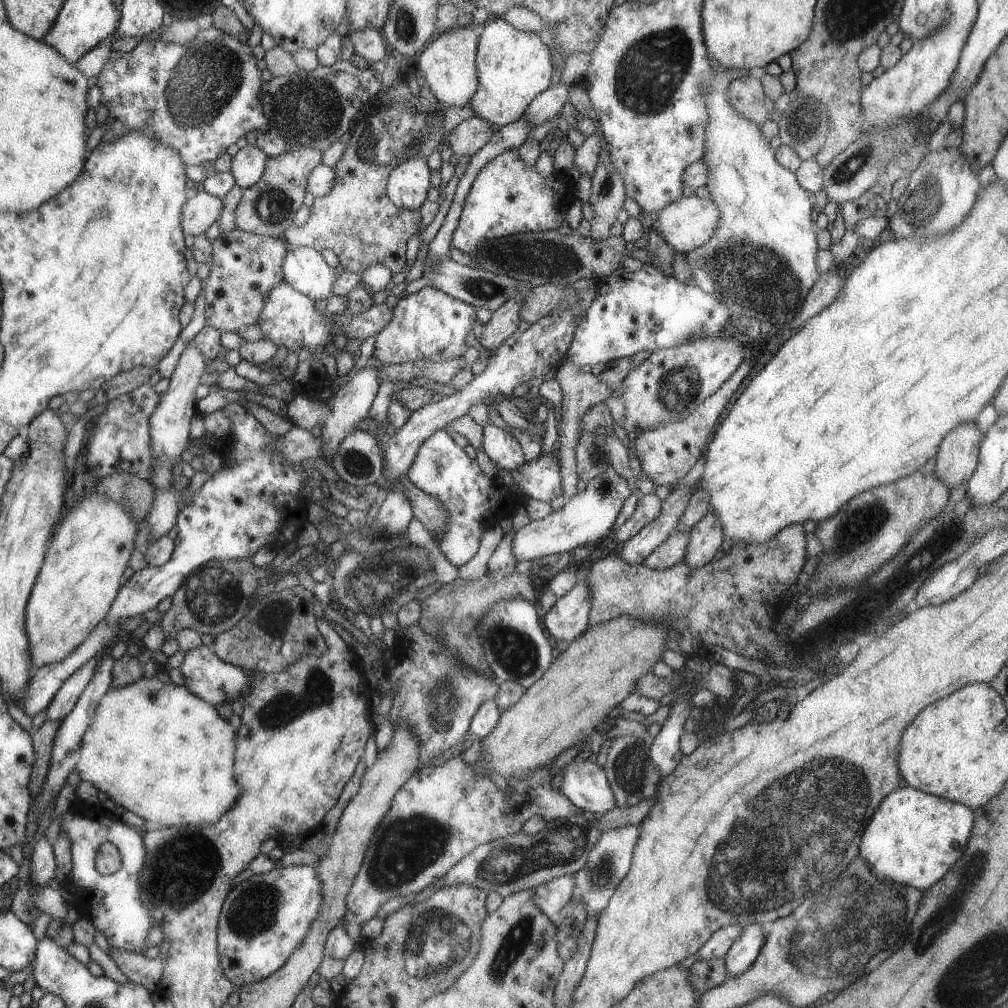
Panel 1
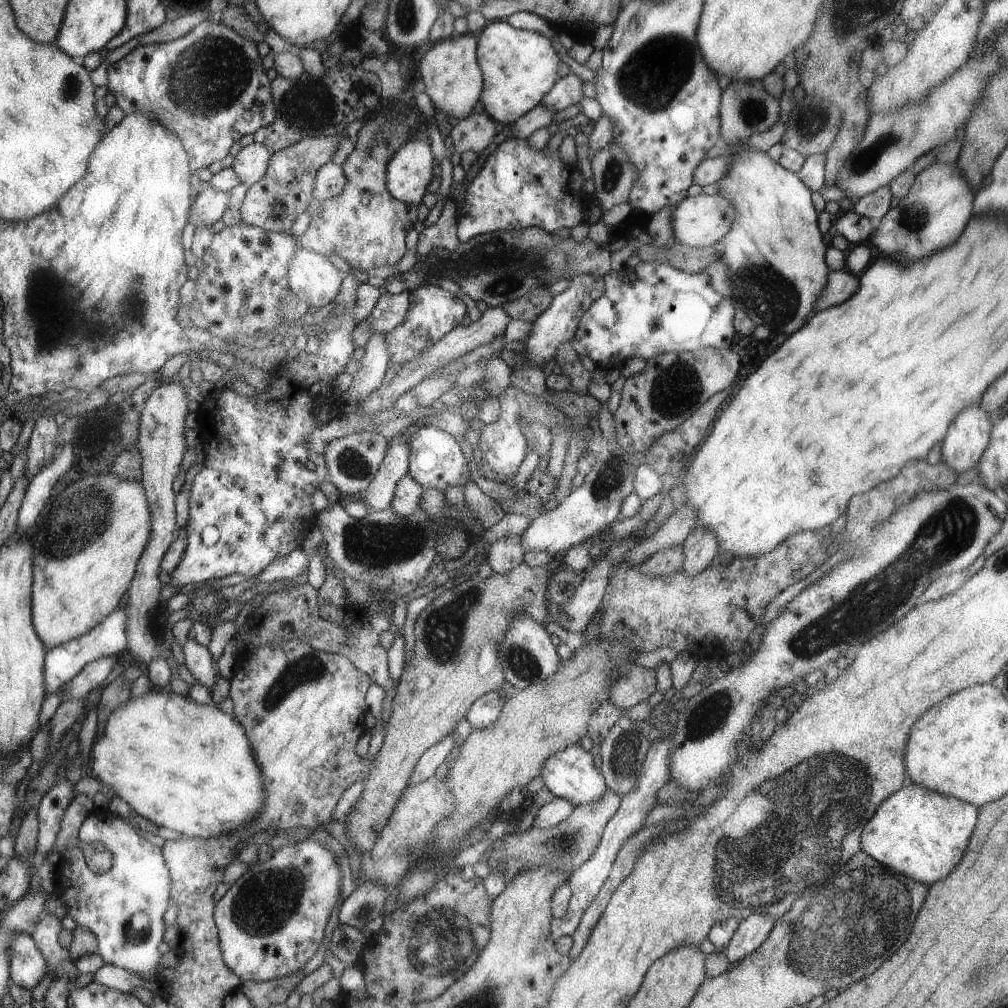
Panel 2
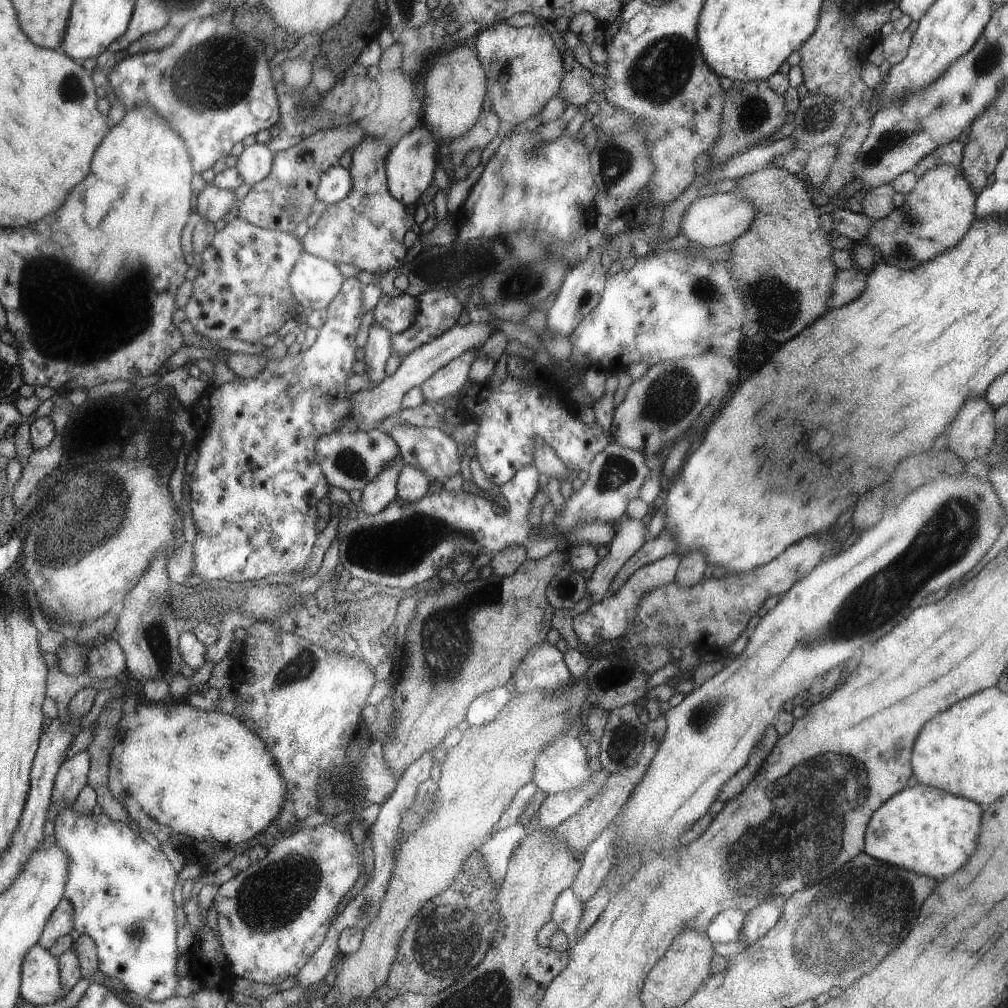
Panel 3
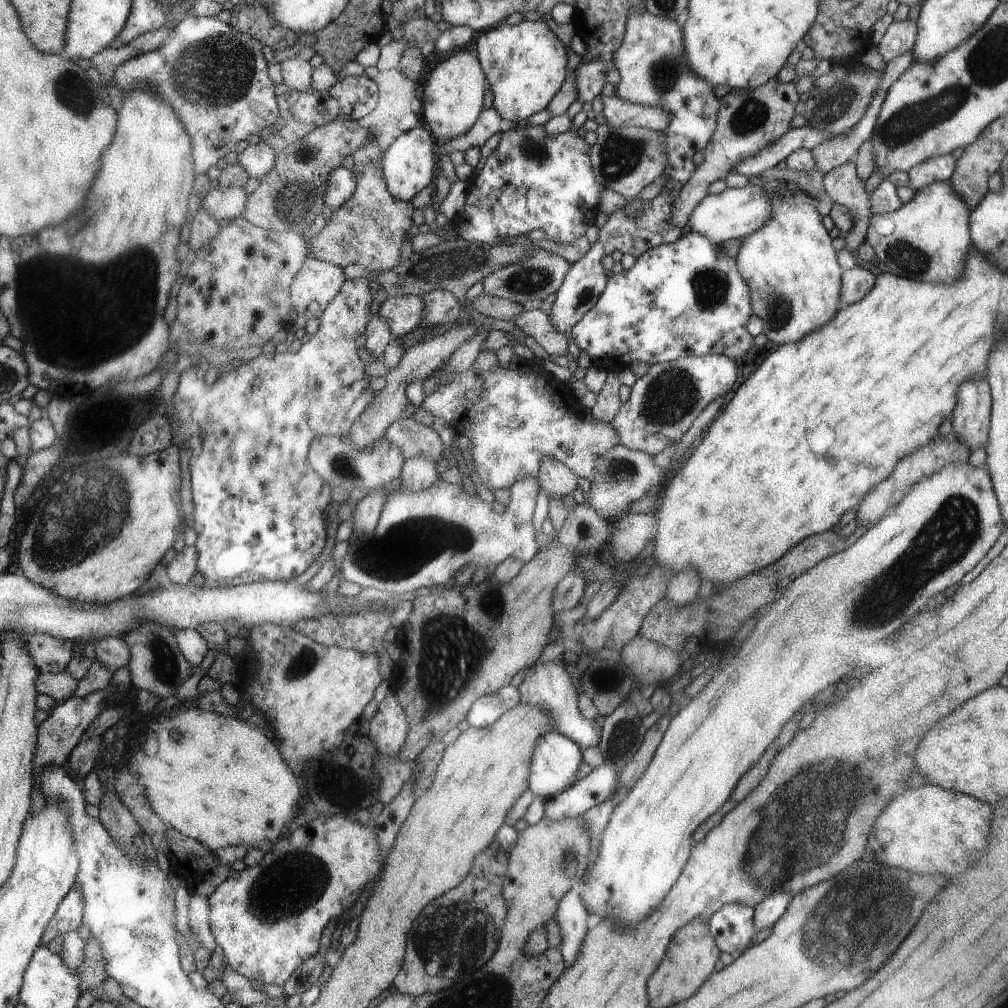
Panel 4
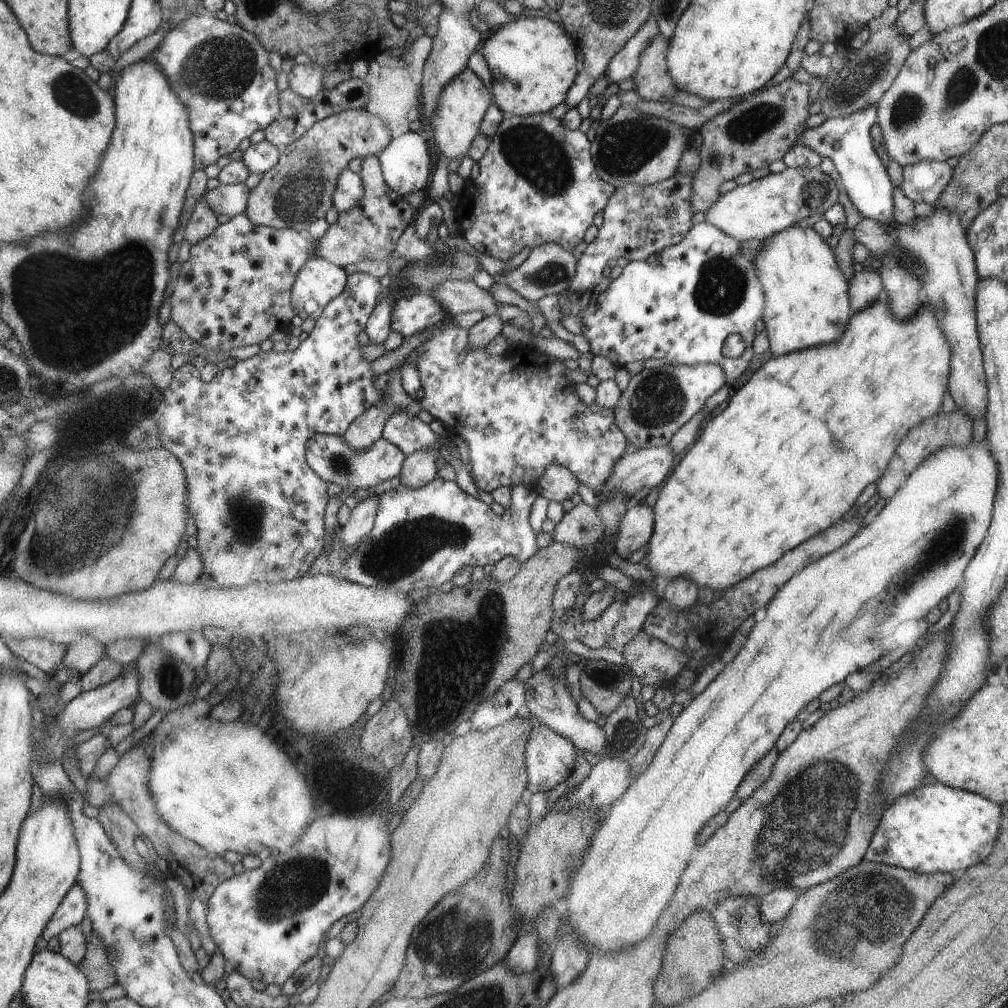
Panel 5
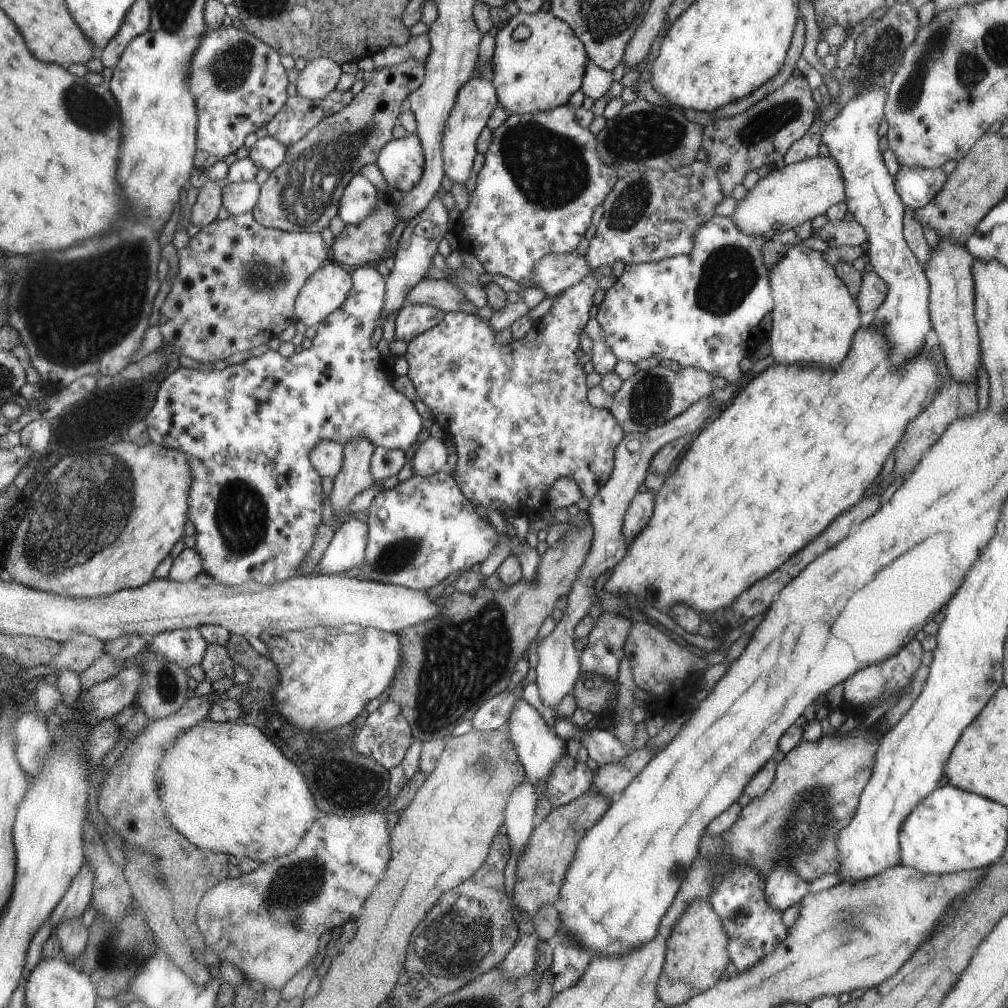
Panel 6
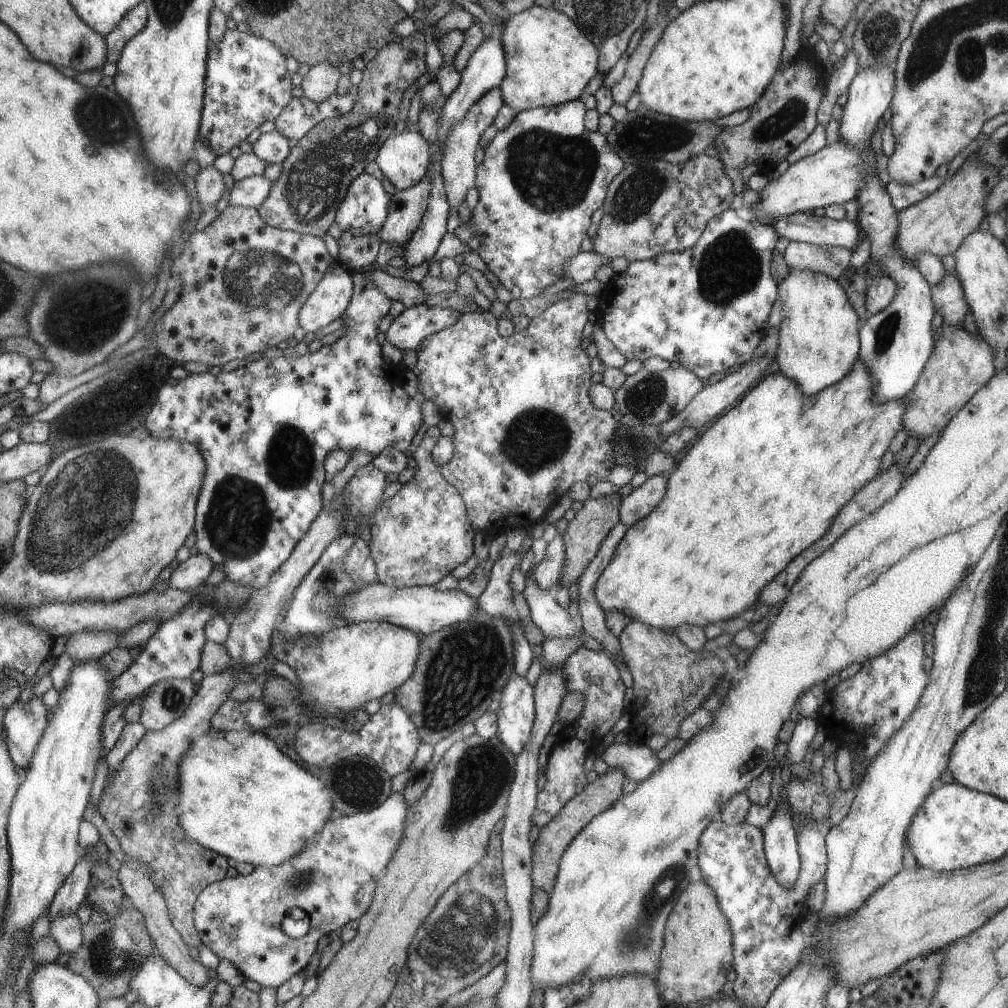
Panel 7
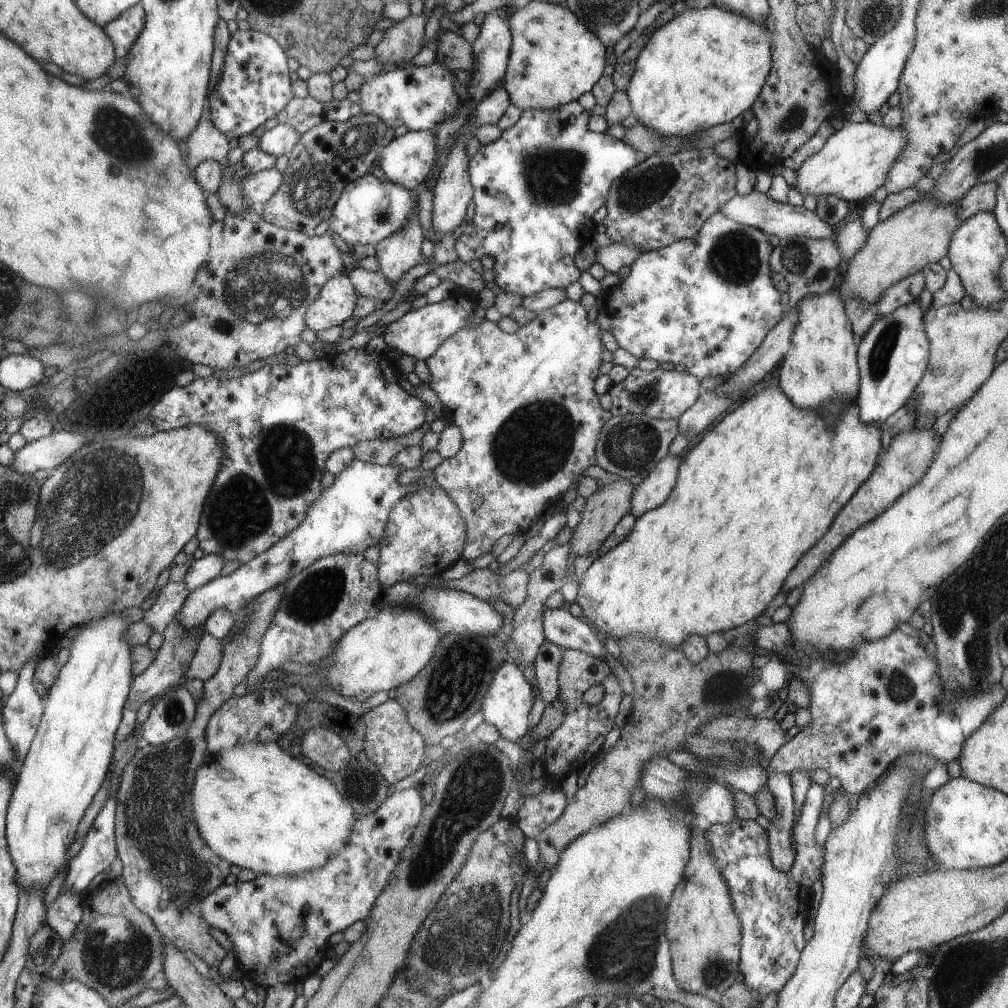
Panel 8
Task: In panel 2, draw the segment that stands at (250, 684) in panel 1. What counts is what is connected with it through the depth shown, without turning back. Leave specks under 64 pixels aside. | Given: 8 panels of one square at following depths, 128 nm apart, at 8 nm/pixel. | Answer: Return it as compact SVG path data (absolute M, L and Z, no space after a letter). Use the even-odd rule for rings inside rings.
M186 638L182 645L182 652L183 664L195 682L211 690L211 687L218 682L218 670L216 663L212 662L207 647Z

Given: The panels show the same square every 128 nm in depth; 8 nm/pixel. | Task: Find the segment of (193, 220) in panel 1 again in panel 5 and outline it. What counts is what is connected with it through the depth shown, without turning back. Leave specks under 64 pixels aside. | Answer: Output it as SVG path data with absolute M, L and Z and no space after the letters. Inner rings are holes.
M243 183L220 184L207 189L202 197L217 216L223 214L231 218L244 212L249 192Z

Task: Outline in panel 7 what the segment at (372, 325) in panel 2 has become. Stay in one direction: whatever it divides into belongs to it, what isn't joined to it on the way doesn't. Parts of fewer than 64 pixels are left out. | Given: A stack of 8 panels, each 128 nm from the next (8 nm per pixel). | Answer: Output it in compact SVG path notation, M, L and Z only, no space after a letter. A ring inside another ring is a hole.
M425 303L413 305L404 308L390 322L384 337L389 344L393 344L401 351L415 351L426 336L451 326L455 320L458 320L459 315L459 312L451 308L430 307Z

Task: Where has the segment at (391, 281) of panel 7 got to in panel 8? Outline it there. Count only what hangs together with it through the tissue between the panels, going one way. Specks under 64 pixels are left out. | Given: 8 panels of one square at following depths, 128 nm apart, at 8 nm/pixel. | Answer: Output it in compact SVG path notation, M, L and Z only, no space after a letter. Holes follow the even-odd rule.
M356 265L347 272L352 284L356 288L357 296L367 296L379 302L385 302L392 298L393 284L383 278L383 274L377 271L368 272Z

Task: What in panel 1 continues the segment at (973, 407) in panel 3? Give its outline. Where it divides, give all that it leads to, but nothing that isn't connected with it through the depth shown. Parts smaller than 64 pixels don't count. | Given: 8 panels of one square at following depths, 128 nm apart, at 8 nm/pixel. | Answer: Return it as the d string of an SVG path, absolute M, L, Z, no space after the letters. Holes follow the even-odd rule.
M967 421L958 424L942 440L939 452L935 458L933 475L942 480L948 489L961 484L963 480L967 482L970 476L974 474L974 471L977 470L978 450L981 446L983 435L981 430L977 428L975 421Z

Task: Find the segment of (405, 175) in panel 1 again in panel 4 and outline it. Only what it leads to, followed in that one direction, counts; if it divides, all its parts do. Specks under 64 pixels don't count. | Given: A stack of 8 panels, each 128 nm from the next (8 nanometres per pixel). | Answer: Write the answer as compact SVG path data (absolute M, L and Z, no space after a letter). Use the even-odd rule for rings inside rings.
M419 125L396 135L395 140L389 144L383 154L382 173L386 178L386 187L395 199L407 202L421 188L425 188L429 182L433 182L431 180L433 178L433 166L435 166L433 138L429 136L424 125Z

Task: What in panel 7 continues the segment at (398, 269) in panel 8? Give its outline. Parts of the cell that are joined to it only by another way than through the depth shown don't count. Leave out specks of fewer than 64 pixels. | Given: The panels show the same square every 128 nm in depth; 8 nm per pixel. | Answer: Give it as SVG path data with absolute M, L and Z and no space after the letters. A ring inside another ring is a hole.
M423 178L413 187L397 190L395 194L390 195L389 214L377 232L382 236L383 242L395 248L401 248L409 242L426 212L430 198L429 190L431 182Z

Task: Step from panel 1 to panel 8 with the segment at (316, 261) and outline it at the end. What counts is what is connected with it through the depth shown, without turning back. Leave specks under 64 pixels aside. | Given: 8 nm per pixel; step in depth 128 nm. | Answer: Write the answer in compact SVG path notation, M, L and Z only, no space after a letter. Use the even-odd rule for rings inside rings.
M339 273L327 280L315 300L306 310L306 327L321 332L347 320L355 308L357 292L349 276Z

